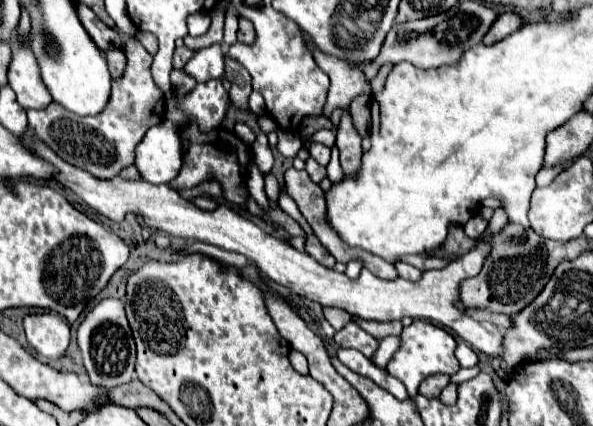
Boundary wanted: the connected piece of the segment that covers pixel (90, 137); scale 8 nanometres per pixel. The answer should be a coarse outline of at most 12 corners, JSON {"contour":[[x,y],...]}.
{"contour":[[130,37],[124,75],[94,117],[58,103],[28,125],[64,161],[100,179],[134,163],[164,117],[152,55]]}

